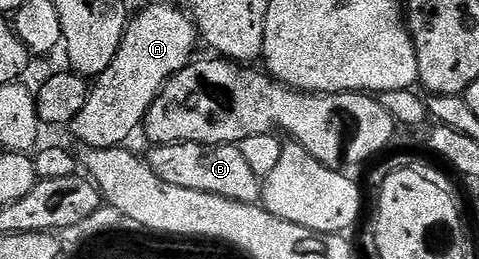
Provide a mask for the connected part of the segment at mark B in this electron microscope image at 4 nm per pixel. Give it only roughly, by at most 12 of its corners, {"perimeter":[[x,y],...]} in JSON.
{"perimeter":[[159,144],[163,182],[244,204],[262,177],[236,144]]}

